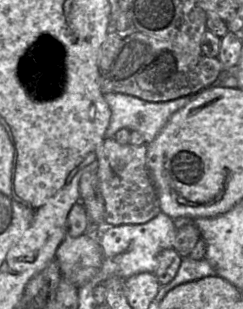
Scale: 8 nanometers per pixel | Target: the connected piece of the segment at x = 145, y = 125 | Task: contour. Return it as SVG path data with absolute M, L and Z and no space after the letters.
M107 93L104 97L111 110L106 138L114 138L122 128L138 131L146 144L150 144L164 128L170 117L186 106L195 95L167 102L148 102L123 93Z

